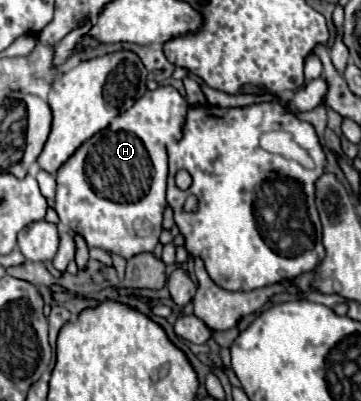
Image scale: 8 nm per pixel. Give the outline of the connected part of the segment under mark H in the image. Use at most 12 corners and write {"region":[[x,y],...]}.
{"region":[[146,92],[56,172],[88,246],[152,252],[186,98]]}

